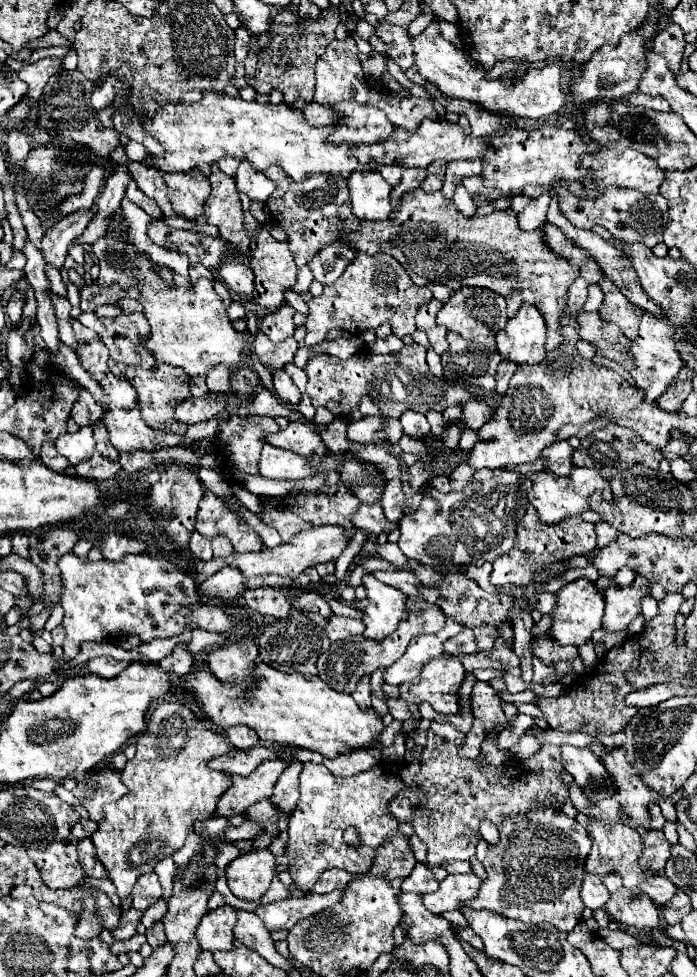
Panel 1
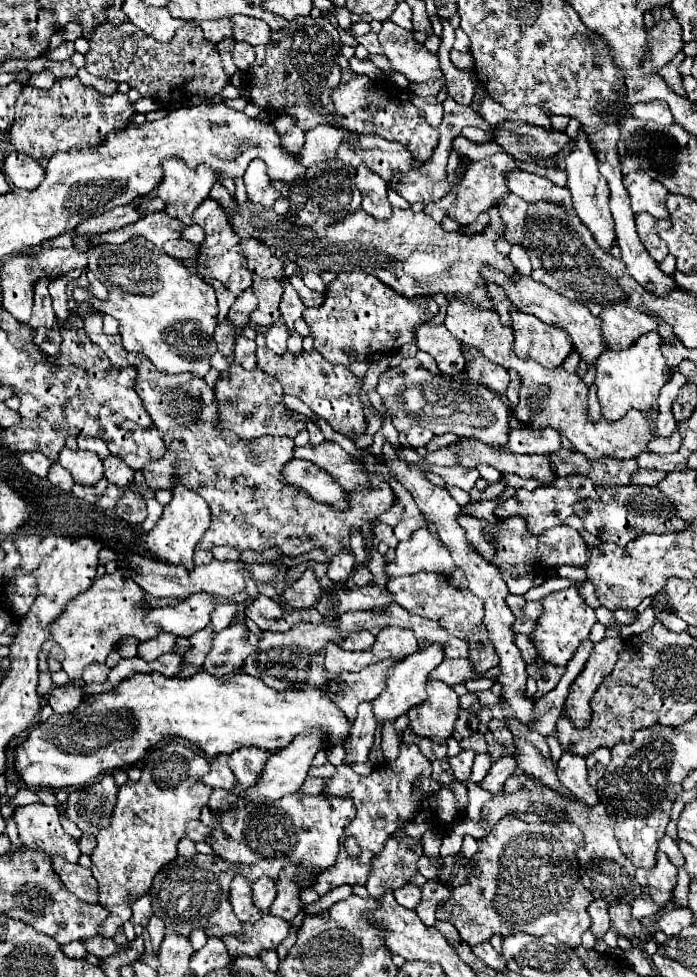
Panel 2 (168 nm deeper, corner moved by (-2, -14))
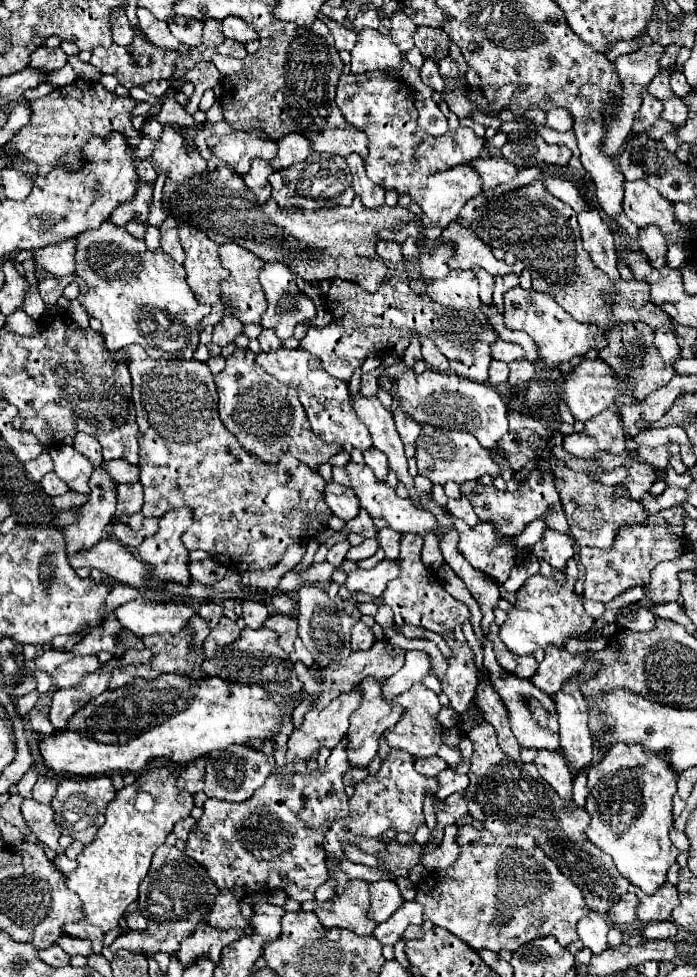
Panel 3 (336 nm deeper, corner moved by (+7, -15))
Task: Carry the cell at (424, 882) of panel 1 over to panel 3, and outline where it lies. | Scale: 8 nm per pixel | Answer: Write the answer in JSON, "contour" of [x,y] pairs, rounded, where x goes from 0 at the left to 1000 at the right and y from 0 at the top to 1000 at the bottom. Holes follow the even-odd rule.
{"contour":[[[554,900],[531,904],[531,918],[534,918],[531,939],[539,945],[551,945],[568,930],[574,930],[574,926],[580,926],[571,906]]]}

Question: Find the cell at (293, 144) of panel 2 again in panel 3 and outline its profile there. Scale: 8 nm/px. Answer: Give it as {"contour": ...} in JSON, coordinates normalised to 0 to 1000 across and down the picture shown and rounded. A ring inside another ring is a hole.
{"contour":[[[336,134],[324,140],[304,138],[298,142],[298,150],[313,163],[336,171],[344,179],[356,175],[362,163],[373,161],[379,165],[390,165],[399,159],[399,146],[379,134]]]}

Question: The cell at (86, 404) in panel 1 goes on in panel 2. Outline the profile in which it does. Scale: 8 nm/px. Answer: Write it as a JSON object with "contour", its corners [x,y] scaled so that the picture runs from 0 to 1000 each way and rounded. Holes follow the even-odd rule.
{"contour":[[[122,446],[122,448],[113,448],[113,459],[116,459],[116,461],[131,461],[131,463],[142,465],[145,471],[151,471],[151,469],[159,465],[156,459],[154,459],[154,454],[151,454],[145,448],[139,448],[139,446]]]}

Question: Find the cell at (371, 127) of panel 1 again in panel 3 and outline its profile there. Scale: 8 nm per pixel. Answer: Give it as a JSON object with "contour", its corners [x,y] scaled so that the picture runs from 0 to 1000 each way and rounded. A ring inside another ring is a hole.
{"contour":[[[413,136],[407,142],[399,142],[399,159],[390,163],[390,173],[402,175],[410,171],[425,169],[428,165],[436,165],[448,157],[448,144],[439,142],[430,136]]]}

